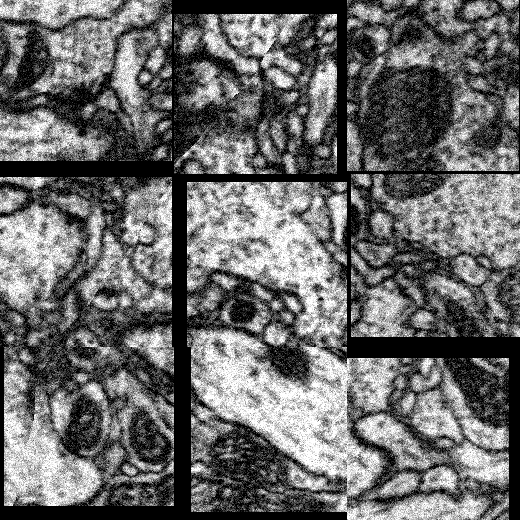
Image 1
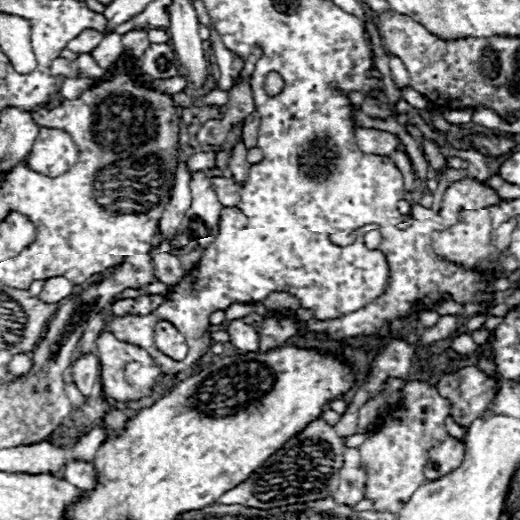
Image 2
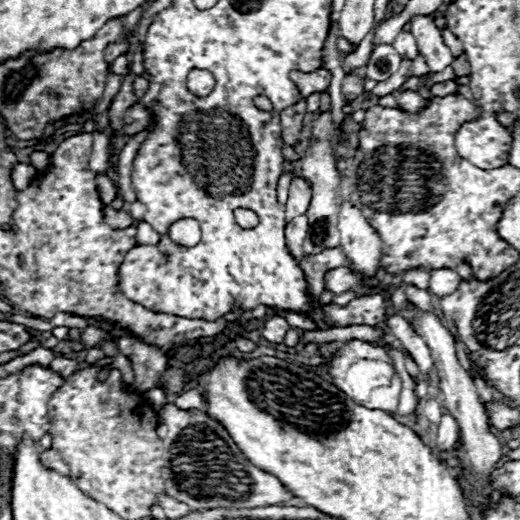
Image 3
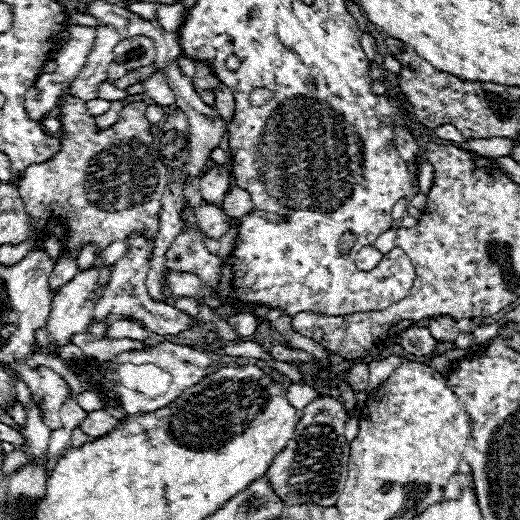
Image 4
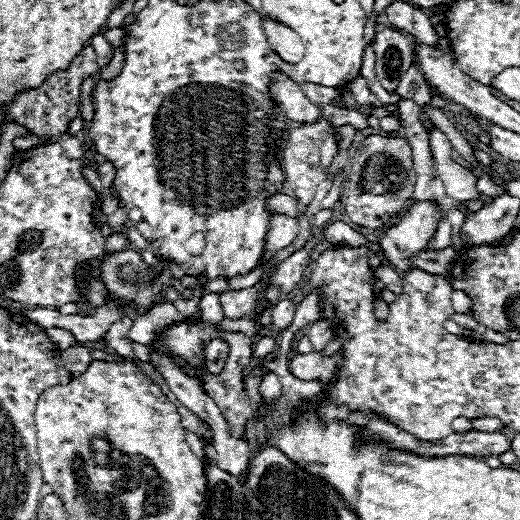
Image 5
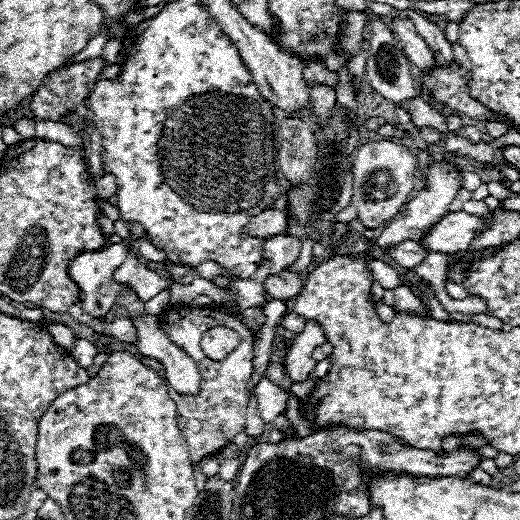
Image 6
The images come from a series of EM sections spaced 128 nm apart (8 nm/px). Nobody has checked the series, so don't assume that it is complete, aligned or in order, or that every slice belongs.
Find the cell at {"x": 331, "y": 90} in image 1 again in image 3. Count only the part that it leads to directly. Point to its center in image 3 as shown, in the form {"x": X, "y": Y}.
{"x": 356, "y": 20}

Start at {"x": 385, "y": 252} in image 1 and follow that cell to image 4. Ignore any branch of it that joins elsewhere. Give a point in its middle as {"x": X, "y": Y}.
{"x": 187, "y": 254}

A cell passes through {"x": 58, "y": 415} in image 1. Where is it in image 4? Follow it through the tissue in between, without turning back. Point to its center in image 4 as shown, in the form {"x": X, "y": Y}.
{"x": 456, "y": 484}

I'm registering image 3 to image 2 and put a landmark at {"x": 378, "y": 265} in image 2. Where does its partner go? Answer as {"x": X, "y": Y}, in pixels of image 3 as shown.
{"x": 142, "y": 261}

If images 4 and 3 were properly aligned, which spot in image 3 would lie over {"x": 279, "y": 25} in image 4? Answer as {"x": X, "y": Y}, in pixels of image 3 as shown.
{"x": 240, "y": 32}

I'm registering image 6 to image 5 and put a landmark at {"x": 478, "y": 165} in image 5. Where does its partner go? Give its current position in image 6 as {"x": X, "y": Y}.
{"x": 479, "y": 169}

